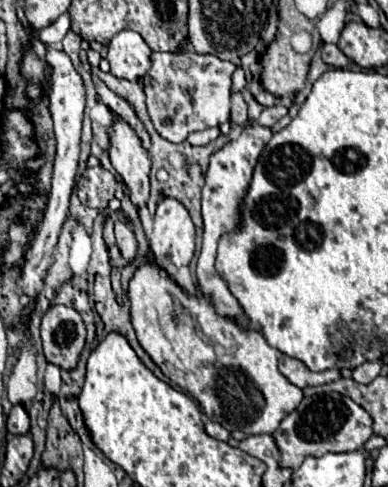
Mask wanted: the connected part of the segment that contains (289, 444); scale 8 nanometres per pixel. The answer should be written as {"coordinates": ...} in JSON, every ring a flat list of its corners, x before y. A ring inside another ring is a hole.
{"coordinates":[[326,393,304,397,298,409,294,409,272,435,276,447,280,451,280,467,298,469,302,461,310,455,326,455,326,453,346,453,360,449,372,437,372,419,370,415,354,403,350,397,340,393],[336,425,336,433,334,433]]}

